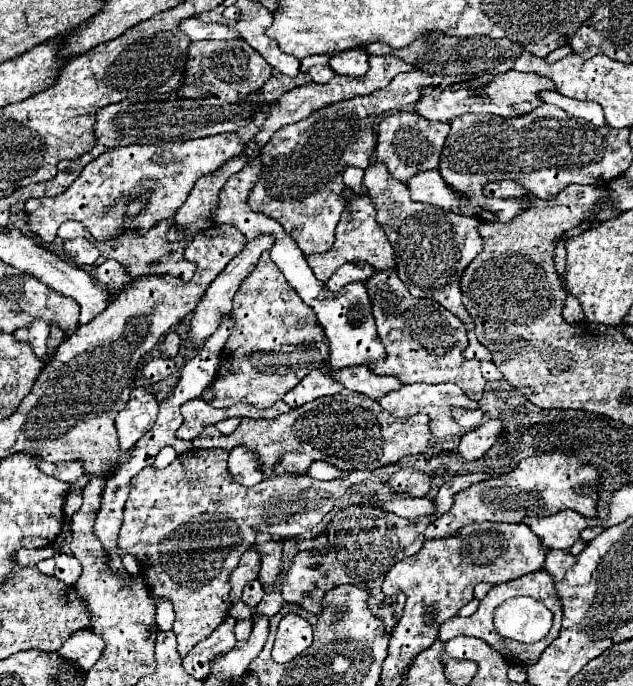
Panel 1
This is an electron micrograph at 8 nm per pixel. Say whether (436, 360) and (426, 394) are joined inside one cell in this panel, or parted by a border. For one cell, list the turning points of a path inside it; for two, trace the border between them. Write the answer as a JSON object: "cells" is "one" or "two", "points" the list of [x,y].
{"cells":"two","points":[[402,385],[413,383],[426,383],[429,385],[454,383],[463,390],[463,393],[469,399],[478,401]]}

